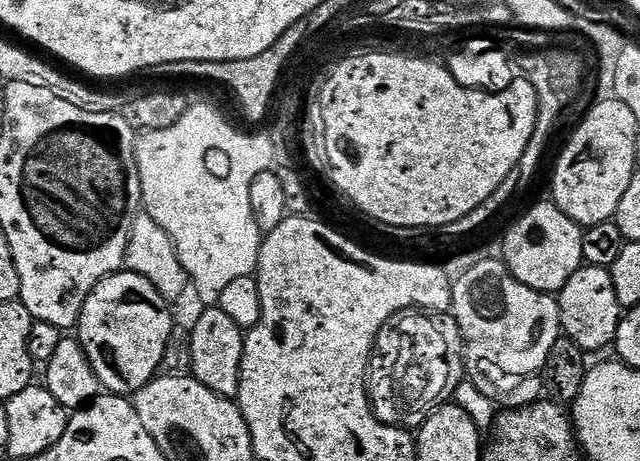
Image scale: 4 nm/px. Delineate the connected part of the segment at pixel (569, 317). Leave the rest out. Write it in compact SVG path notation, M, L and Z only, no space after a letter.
M582 266L571 278L567 278L567 286L556 293L555 299L561 315L561 330L568 339L575 341L586 354L593 354L600 348L608 349L615 338L615 330L619 330L622 308L619 306L619 298L615 298L615 282L611 282L611 274L607 268L591 268Z

